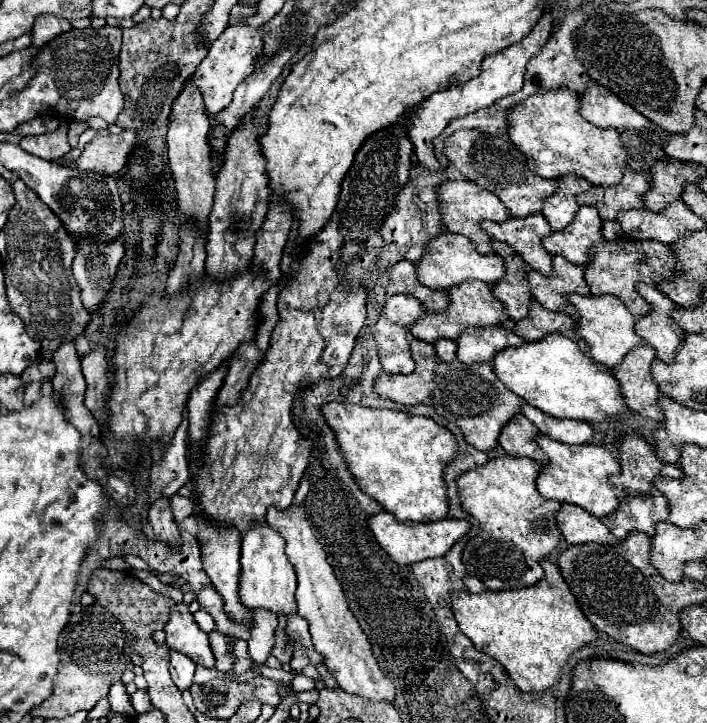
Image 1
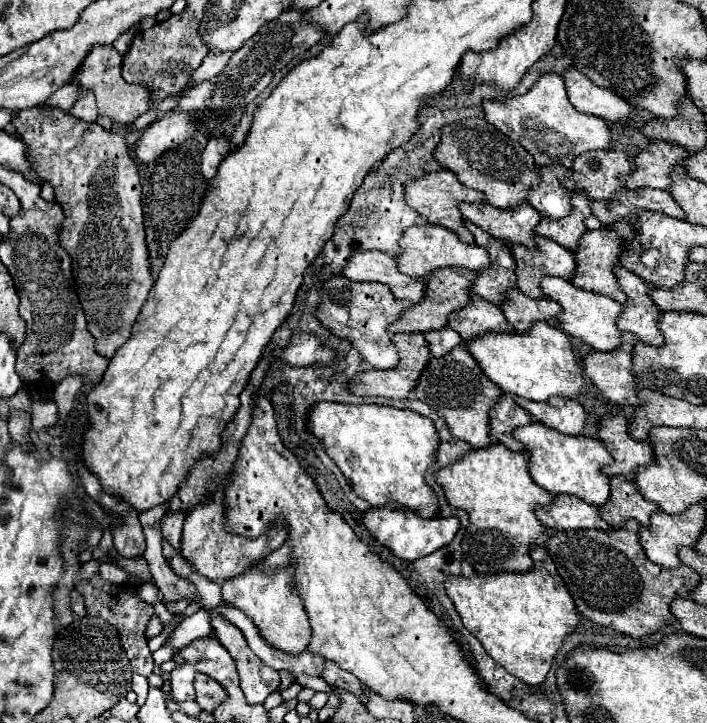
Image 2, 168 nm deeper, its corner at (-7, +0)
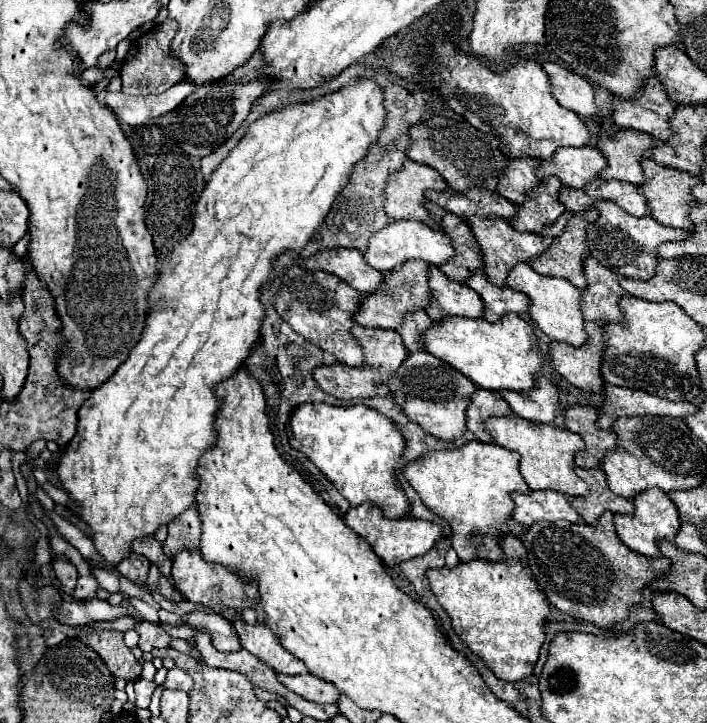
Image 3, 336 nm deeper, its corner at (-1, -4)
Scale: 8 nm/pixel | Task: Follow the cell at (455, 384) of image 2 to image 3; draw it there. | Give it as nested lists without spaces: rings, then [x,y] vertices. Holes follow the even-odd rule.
[[[427,351],[411,353],[389,381],[389,389],[407,417],[417,421],[429,435],[443,441],[455,441],[463,437],[467,429],[467,407],[477,385],[463,373],[455,371],[449,363]]]

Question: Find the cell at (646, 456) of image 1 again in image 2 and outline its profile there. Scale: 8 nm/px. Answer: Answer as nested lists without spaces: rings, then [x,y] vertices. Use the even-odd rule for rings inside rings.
[[[605,415],[597,427],[599,439],[605,443],[613,457],[613,463],[603,467],[603,475],[625,475],[633,479],[633,471],[653,461],[653,449],[649,441],[631,439],[627,433],[627,419],[621,415]]]

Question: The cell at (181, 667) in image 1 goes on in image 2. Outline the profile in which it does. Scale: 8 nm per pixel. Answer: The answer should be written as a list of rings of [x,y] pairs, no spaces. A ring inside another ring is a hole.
[[[185,663],[183,667],[175,667],[171,671],[171,697],[175,703],[195,701],[193,679],[195,679],[195,669],[189,663]]]

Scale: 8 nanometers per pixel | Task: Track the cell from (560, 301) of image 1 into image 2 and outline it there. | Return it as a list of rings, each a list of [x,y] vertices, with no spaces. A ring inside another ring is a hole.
[[[535,235],[535,247],[511,245],[511,243],[505,245],[511,249],[515,257],[517,289],[527,297],[533,299],[543,297],[543,291],[539,289],[539,279],[543,275],[563,277],[567,281],[575,275],[573,253],[547,237]]]

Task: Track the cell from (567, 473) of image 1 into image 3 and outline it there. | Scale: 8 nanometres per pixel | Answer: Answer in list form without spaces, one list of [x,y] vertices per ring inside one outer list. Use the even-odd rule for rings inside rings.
[[[517,415],[497,417],[487,421],[487,431],[495,439],[497,445],[517,451],[521,455],[519,471],[529,485],[529,489],[553,489],[567,497],[589,495],[589,485],[581,481],[575,473],[575,459],[585,451],[585,441],[567,429],[557,429],[553,425],[541,425],[533,421],[525,421]]]

